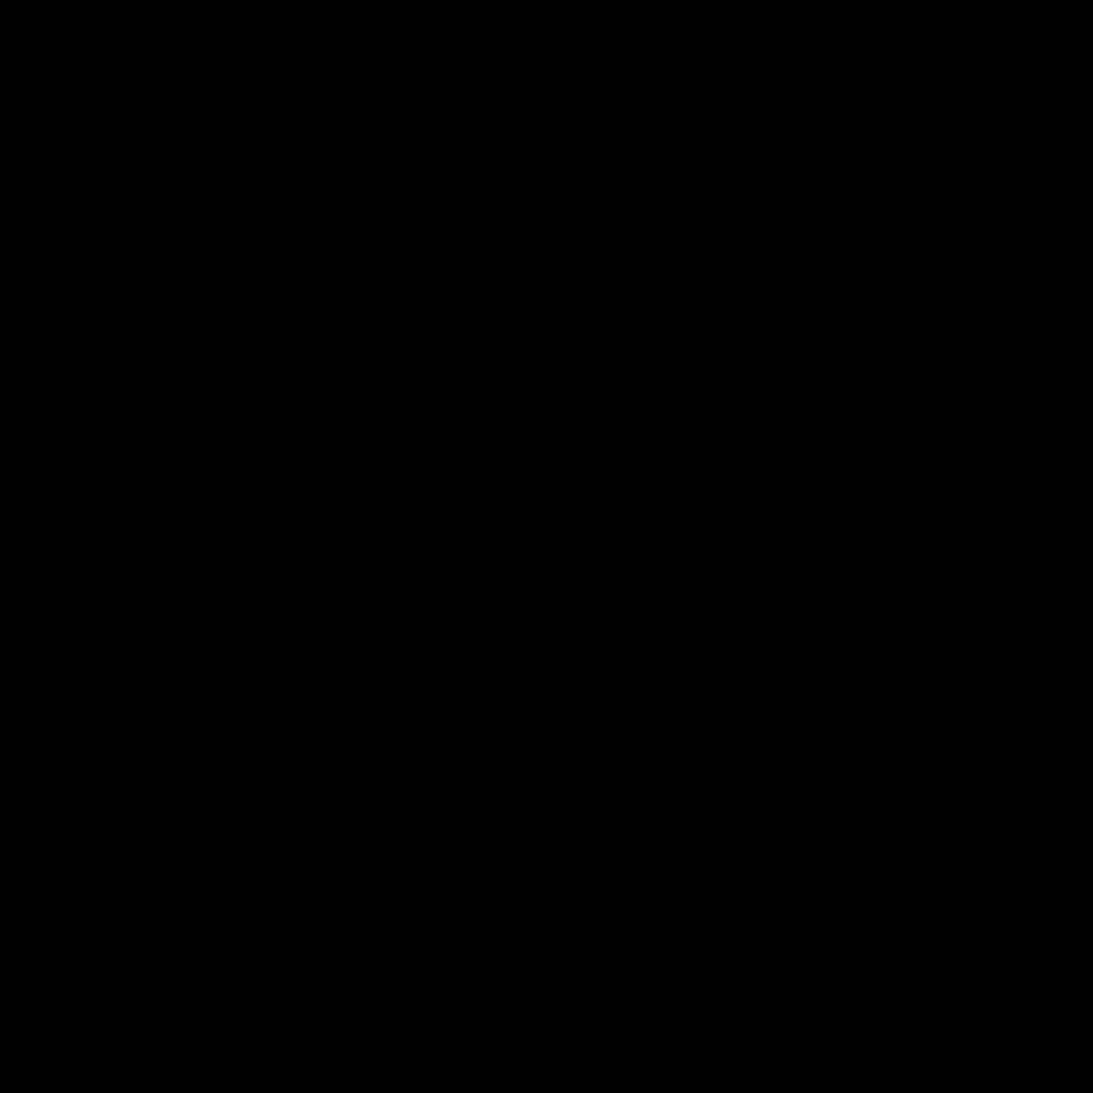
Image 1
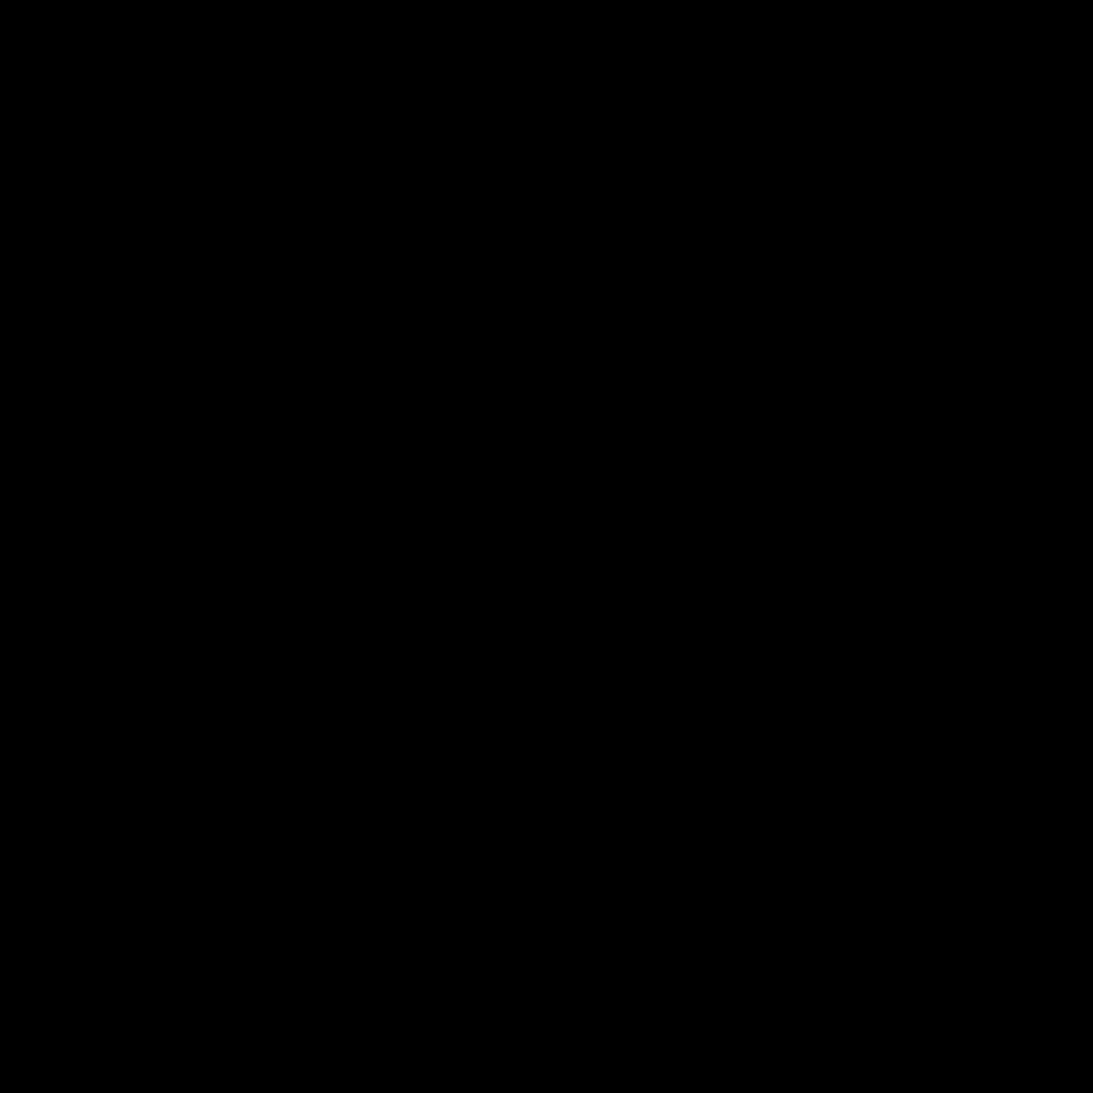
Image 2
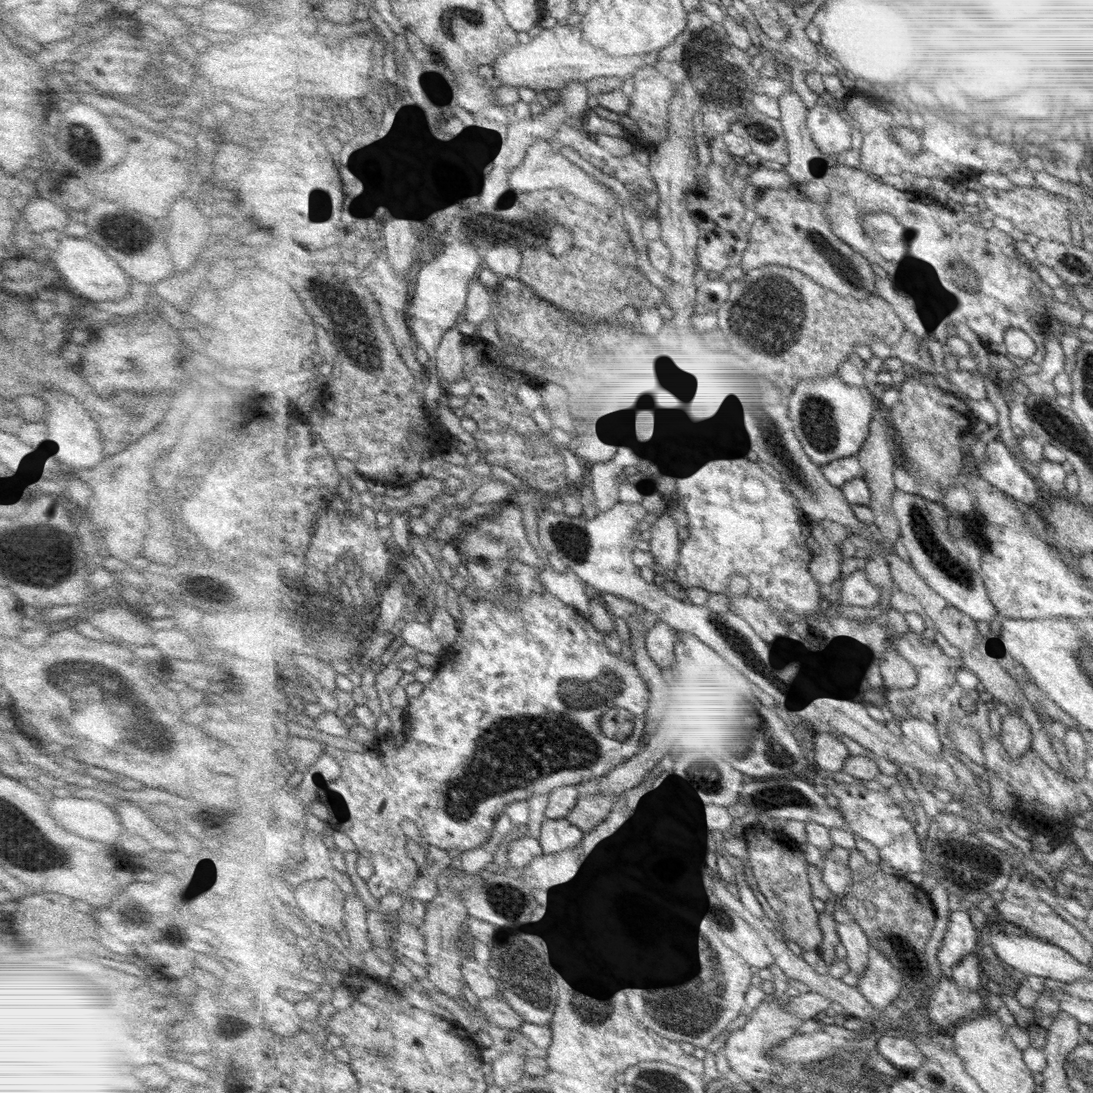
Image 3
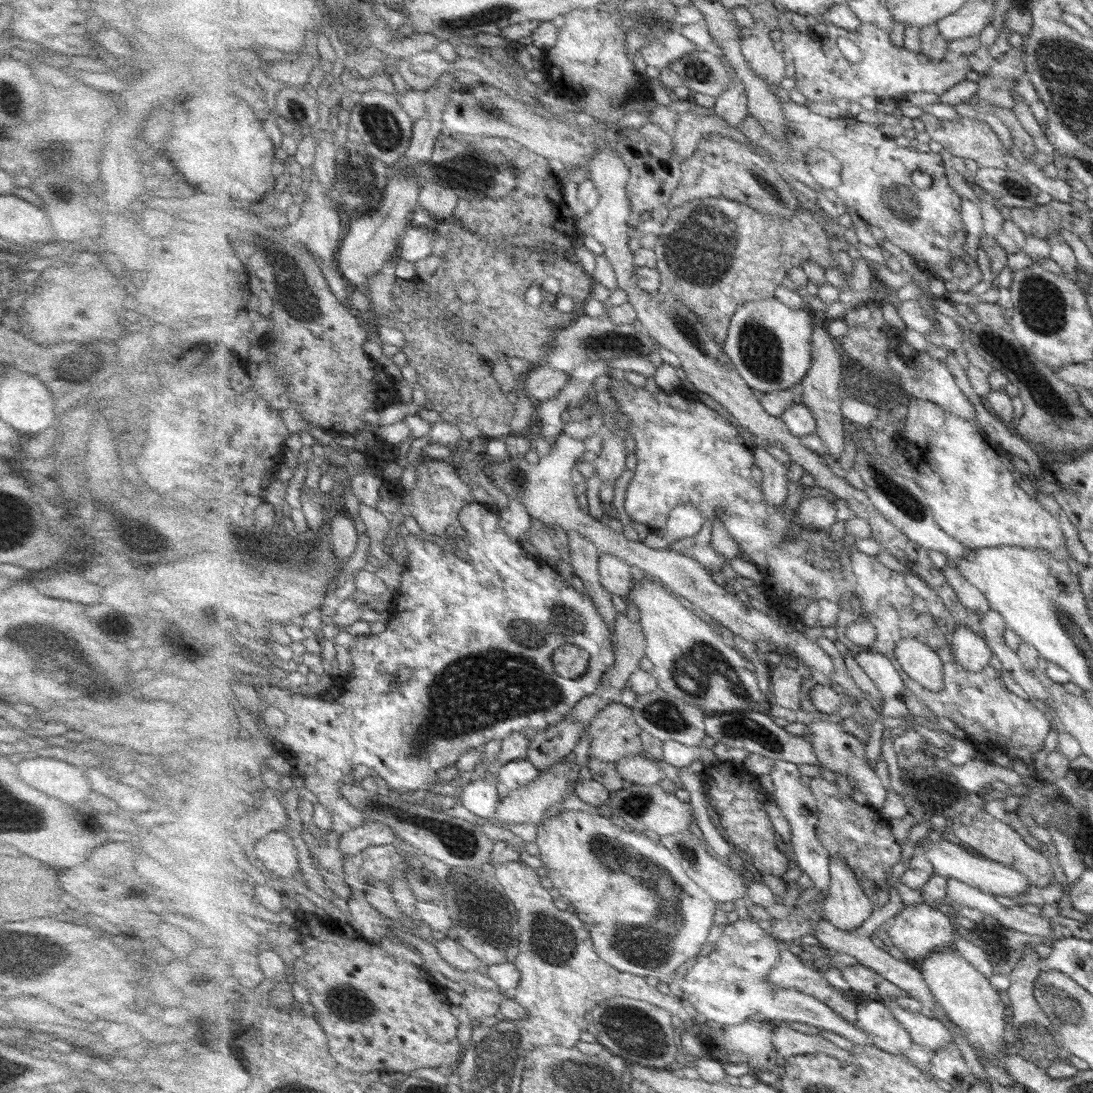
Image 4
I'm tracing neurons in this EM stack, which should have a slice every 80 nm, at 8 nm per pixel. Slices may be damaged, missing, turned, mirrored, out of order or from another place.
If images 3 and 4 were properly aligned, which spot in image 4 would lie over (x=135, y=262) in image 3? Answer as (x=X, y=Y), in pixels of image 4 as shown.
(x=70, y=220)

